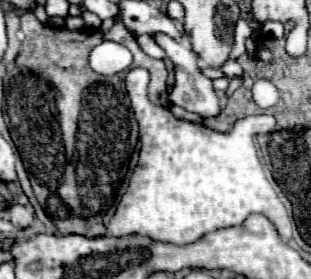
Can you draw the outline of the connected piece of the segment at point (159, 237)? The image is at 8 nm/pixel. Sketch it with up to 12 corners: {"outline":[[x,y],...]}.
{"outline":[[125,75],[139,163],[107,225],[189,245],[263,213],[293,219],[267,183],[253,137],[177,119]]}

